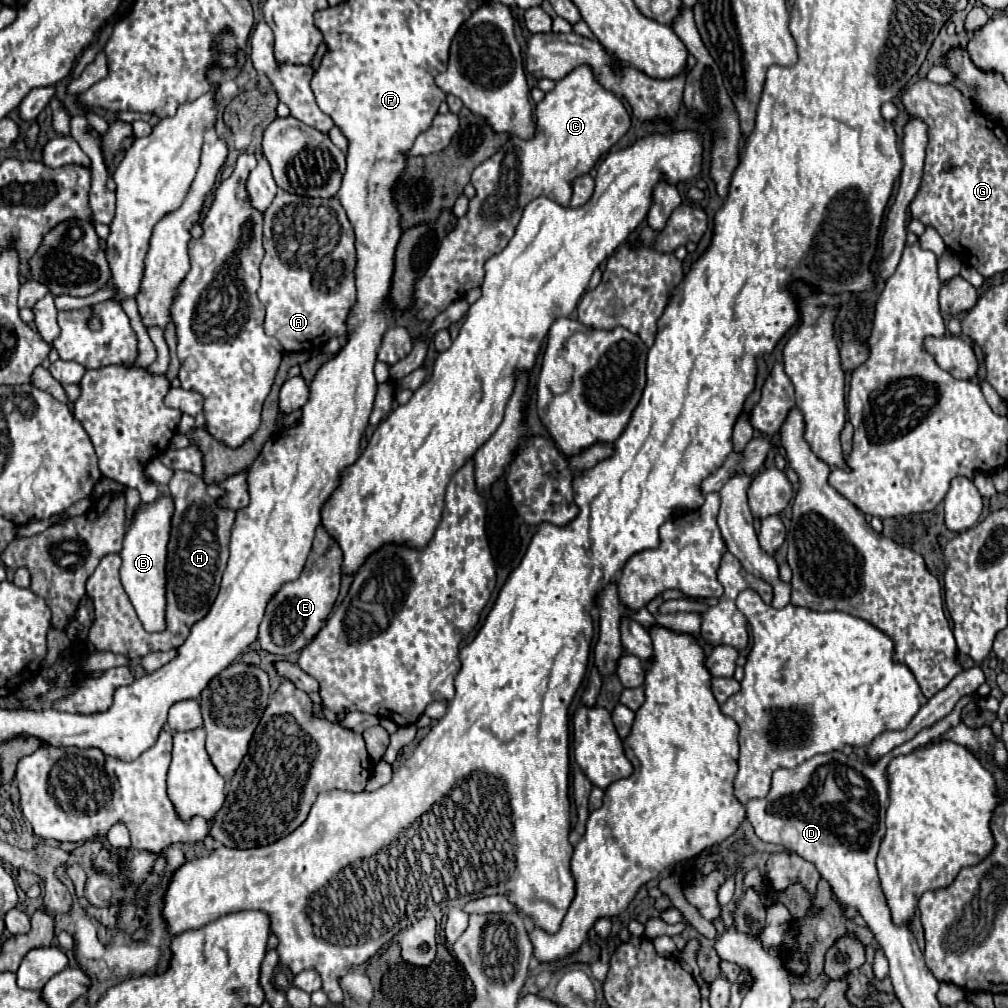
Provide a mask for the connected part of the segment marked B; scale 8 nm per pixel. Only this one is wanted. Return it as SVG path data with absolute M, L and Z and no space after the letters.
M162 493L156 503L140 507L132 525L126 529L124 547L120 551L122 587L126 589L140 623L150 633L160 633L166 629L166 545L172 509L172 499L166 493Z

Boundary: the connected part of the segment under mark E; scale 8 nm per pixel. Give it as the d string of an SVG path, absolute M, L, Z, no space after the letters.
M318 527L312 553L308 555L302 575L296 581L282 585L282 589L270 599L266 607L266 615L264 621L260 623L260 635L258 635L262 649L274 655L290 655L304 649L318 635L318 631L326 625L326 619L338 597L342 579L340 559L342 551L332 543L328 533L322 527Z

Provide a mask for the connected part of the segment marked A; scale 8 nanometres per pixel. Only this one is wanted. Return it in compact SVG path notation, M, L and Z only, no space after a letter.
M278 191L272 205L264 211L264 261L260 265L262 283L258 297L266 307L264 331L276 337L286 353L308 353L320 349L332 337L344 337L346 315L356 299L352 267L356 263L354 231L340 201L310 199L288 191Z

